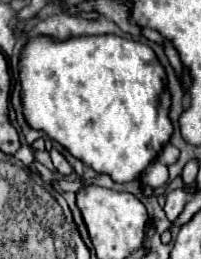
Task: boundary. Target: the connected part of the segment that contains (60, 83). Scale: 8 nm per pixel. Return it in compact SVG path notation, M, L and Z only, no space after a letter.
M118 35L74 37L62 43L48 37L36 37L22 49L20 79L24 117L30 127L42 129L72 157L80 159L96 173L110 175L116 183L130 183L138 179L174 133L170 121L170 99L168 95L164 97L166 71L156 53L144 43Z

